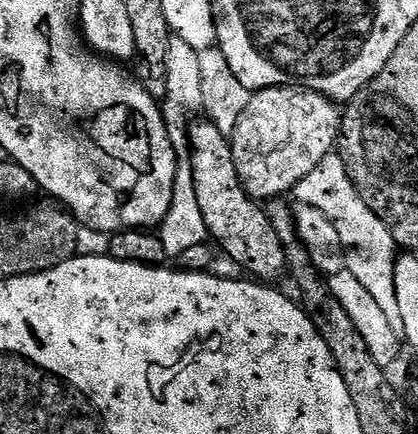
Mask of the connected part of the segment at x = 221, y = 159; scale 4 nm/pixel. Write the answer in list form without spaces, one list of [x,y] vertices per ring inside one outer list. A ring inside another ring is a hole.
[[[196,118],[189,128],[189,158],[198,206],[214,246],[243,270],[240,272],[256,280],[275,281],[271,279],[279,279],[282,275],[284,278],[289,268],[281,237],[273,230],[266,210],[241,185],[228,135],[221,133],[210,119]]]

